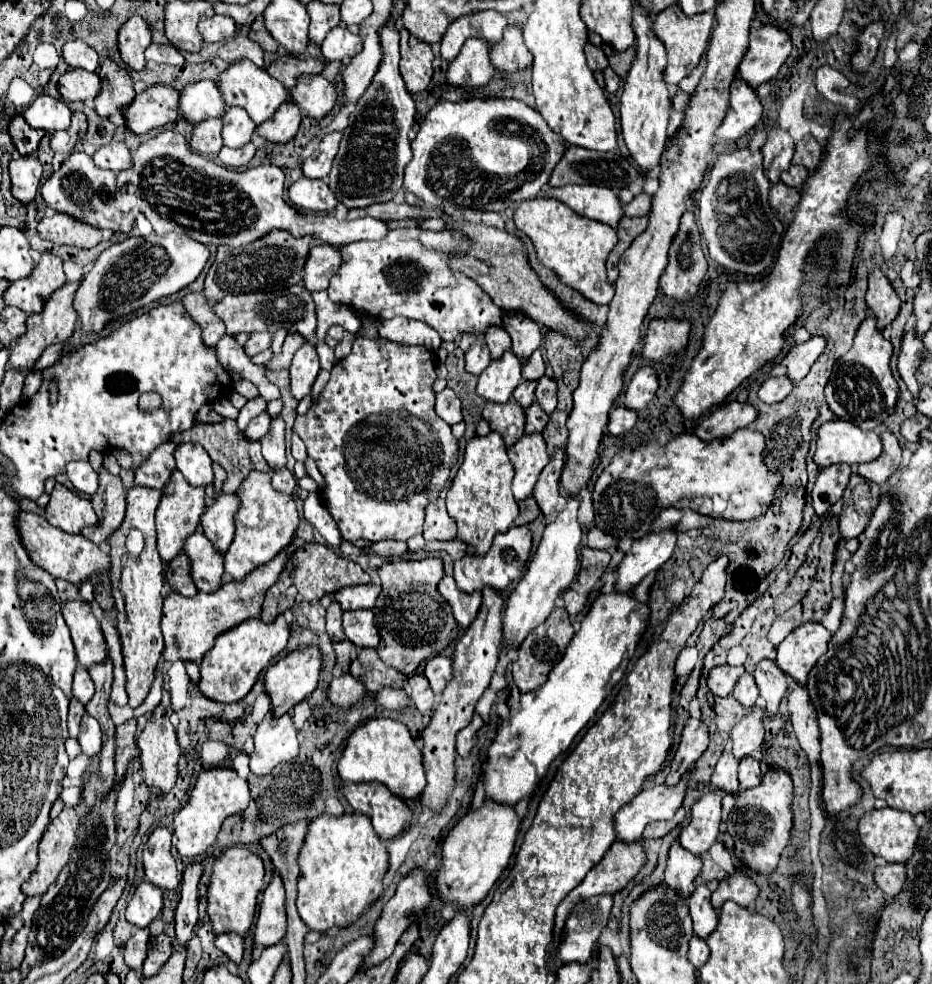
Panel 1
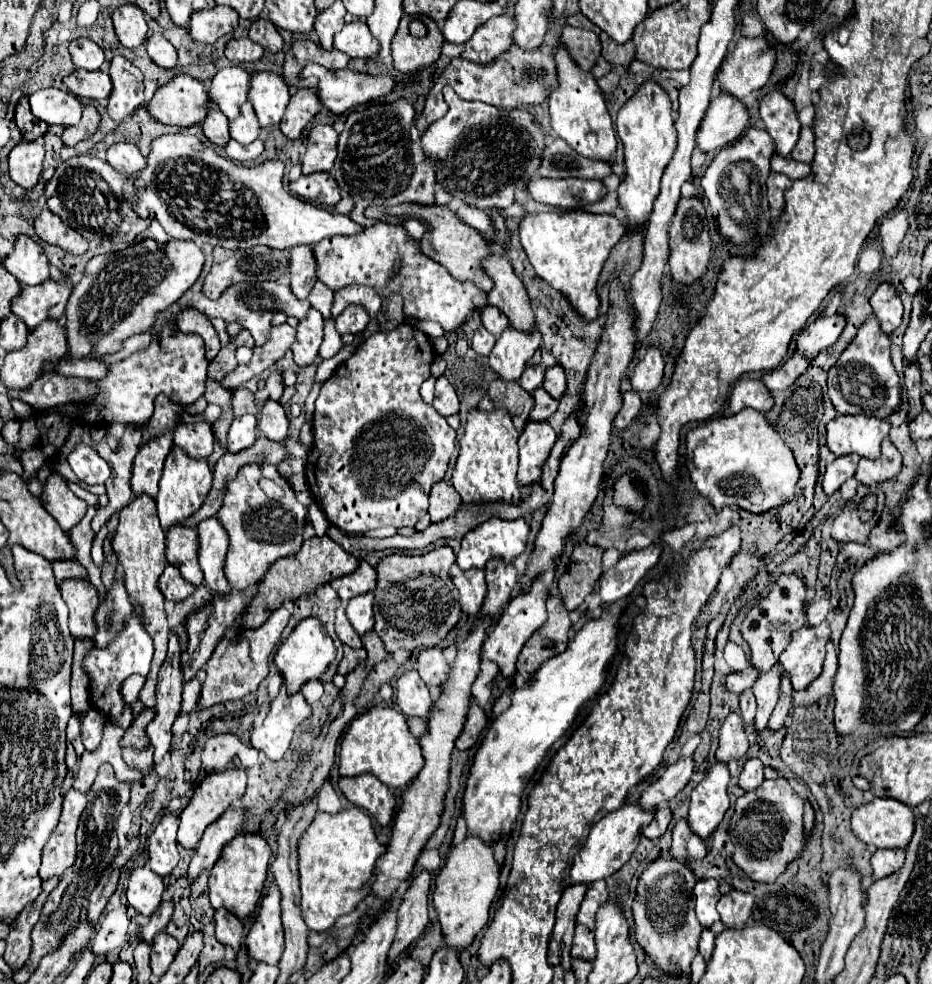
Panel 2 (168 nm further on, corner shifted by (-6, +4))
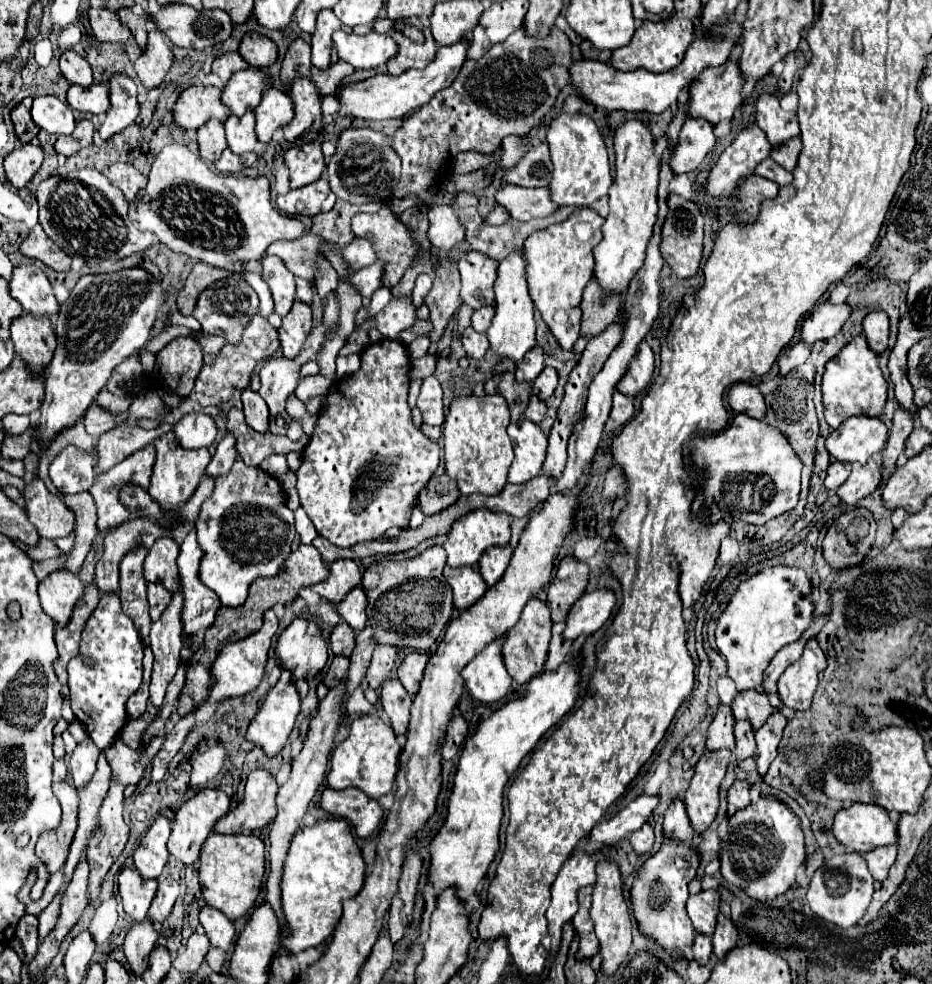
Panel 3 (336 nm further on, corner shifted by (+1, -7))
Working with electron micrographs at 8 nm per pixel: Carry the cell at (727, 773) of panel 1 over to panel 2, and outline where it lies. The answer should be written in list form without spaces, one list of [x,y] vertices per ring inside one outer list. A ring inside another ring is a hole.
[[[731,712],[725,722],[721,724],[721,730],[719,730],[719,748],[715,752],[717,760],[719,762],[729,762],[731,758],[741,758],[745,756],[749,748],[749,742],[747,742],[747,732],[745,732],[745,726],[743,726],[743,720],[737,712]]]

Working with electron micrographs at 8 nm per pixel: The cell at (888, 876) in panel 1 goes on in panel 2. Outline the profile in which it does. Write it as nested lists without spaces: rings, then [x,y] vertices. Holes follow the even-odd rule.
[[[883,848],[875,850],[871,856],[871,866],[873,866],[873,876],[875,878],[885,878],[893,872],[897,872],[905,862],[905,848]]]

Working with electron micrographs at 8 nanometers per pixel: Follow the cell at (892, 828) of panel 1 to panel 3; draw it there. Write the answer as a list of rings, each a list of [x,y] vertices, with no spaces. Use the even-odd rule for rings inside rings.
[[[854,803],[838,811],[832,831],[846,849],[856,853],[898,843],[898,825],[888,817],[888,811],[868,803]]]

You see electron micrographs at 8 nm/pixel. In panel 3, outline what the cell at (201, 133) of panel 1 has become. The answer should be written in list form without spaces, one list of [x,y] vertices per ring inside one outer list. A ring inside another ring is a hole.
[[[208,121],[204,127],[198,129],[198,147],[202,159],[210,163],[220,159],[222,151],[228,147],[224,139],[224,127],[220,121]]]

